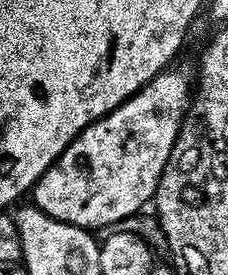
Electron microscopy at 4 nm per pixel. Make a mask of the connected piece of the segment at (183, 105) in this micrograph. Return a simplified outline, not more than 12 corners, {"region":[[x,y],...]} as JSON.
{"region":[[167,66],[90,124],[33,207],[93,230],[155,199],[192,99]]}

